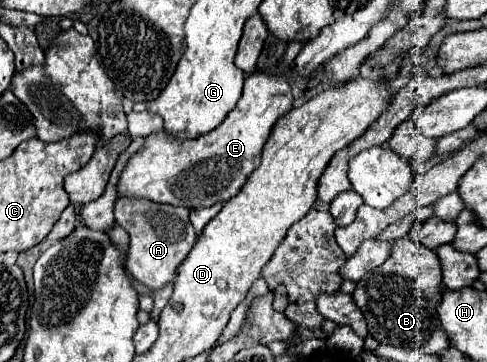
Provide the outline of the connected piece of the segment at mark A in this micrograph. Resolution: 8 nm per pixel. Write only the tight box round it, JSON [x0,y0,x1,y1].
[114,199,196,291]

